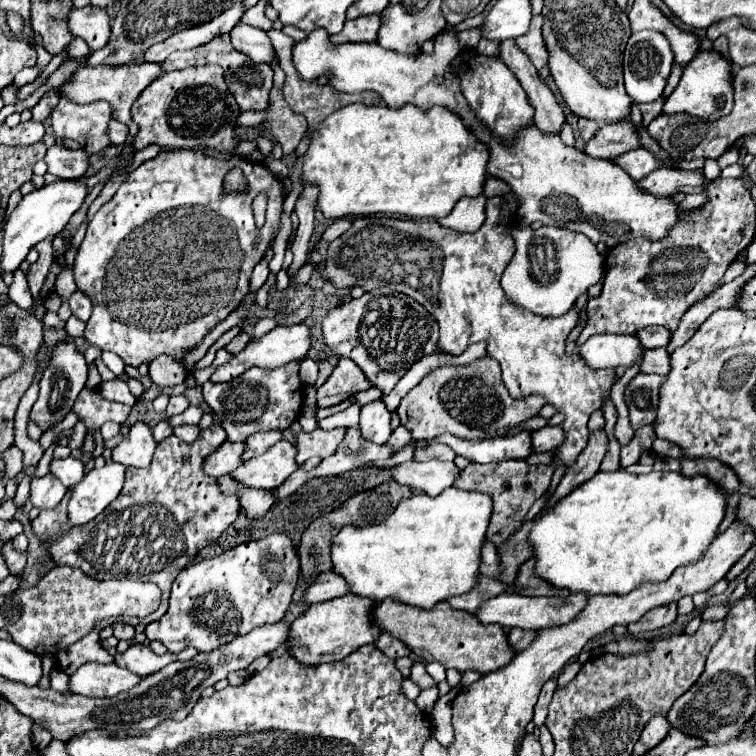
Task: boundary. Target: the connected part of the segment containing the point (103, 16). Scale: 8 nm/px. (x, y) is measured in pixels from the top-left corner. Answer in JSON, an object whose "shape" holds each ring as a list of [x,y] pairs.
{"shape":[[[86,6],[68,14],[72,36],[82,38],[90,50],[100,50],[110,40],[110,14],[100,6]]]}

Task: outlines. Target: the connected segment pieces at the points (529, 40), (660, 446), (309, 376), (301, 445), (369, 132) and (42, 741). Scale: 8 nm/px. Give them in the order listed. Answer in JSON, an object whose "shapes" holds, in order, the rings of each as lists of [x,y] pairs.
{"shapes":[[[[534,16],[532,18],[532,28],[524,34],[516,38],[516,44],[522,48],[522,52],[526,52],[532,60],[532,64],[540,70],[544,66],[548,66],[548,50],[542,38],[542,24],[544,24],[544,16]]],[[[656,438],[652,442],[652,452],[658,456],[670,456],[670,458],[680,458],[684,454],[684,450],[678,444],[672,444],[672,442],[662,440],[662,438]]],[[[304,358],[300,362],[300,382],[304,386],[314,386],[316,378],[318,378],[318,366],[316,366],[316,362],[310,360],[310,358]]],[[[316,428],[310,434],[300,432],[296,436],[296,448],[298,448],[296,462],[304,464],[312,456],[318,456],[324,460],[324,458],[336,454],[336,448],[342,444],[344,436],[346,436],[346,428],[334,428],[334,430]]],[[[348,104],[328,116],[312,138],[304,160],[304,180],[320,186],[318,208],[326,218],[400,214],[408,218],[444,218],[464,196],[478,196],[486,182],[486,164],[490,150],[476,140],[464,120],[444,106],[422,110],[414,104],[388,108],[384,104]]],[[[35,723],[33,724],[32,740],[34,746],[38,750],[40,751],[44,750],[52,739],[53,739],[52,735],[47,730],[41,728],[39,725]]]]}

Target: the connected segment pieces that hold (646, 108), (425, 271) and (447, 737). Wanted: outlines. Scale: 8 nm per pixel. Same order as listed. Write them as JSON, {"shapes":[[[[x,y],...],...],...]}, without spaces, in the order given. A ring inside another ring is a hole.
{"shapes":[[[[660,96],[654,104],[640,104],[640,110],[642,110],[642,120],[644,120],[644,126],[648,126],[660,112],[662,112],[662,106],[664,106],[664,98]]],[[[488,198],[486,202],[486,222],[474,234],[460,234],[454,230],[442,228],[438,222],[430,220],[400,220],[400,218],[354,218],[350,230],[346,230],[340,238],[330,242],[326,256],[324,278],[332,282],[336,288],[348,286],[364,286],[372,290],[376,286],[396,286],[398,292],[404,292],[418,300],[438,322],[440,340],[438,346],[450,354],[462,354],[474,342],[486,342],[486,356],[500,362],[502,380],[512,398],[526,398],[532,394],[540,394],[548,404],[556,408],[556,412],[564,414],[566,420],[560,424],[564,430],[564,442],[554,448],[554,462],[558,466],[570,468],[582,448],[588,442],[588,418],[592,412],[600,410],[604,400],[610,396],[610,390],[616,382],[616,370],[594,370],[584,364],[580,356],[566,356],[565,341],[568,332],[576,326],[578,310],[572,308],[568,314],[558,318],[542,318],[532,312],[524,312],[512,304],[504,296],[500,288],[500,276],[508,262],[514,256],[514,240],[506,232],[512,220],[504,220],[500,216],[500,198]],[[434,270],[440,270],[440,286],[438,298],[434,298]]],[[[452,688],[446,696],[440,696],[438,702],[434,704],[432,714],[430,714],[430,720],[432,720],[432,734],[434,734],[434,738],[436,738],[442,746],[452,744],[452,738],[454,738],[450,704],[452,704],[452,700],[456,698],[456,694],[458,694],[458,690]]]]}

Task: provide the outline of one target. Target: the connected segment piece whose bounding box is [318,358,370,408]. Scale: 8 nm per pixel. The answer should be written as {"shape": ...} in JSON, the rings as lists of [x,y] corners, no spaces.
{"shape":[[[340,358],[332,376],[318,388],[318,408],[336,406],[348,400],[350,396],[354,396],[356,392],[362,392],[368,388],[370,384],[364,372],[360,372],[360,368],[352,360]]]}

